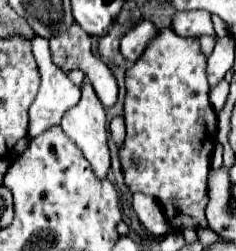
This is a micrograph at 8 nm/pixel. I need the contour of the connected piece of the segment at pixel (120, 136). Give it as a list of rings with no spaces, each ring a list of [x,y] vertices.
[[[114,115],[112,121],[110,121],[110,133],[112,133],[112,137],[114,137],[114,141],[116,141],[118,147],[122,145],[125,137],[125,125],[122,117],[124,117],[124,115]]]

